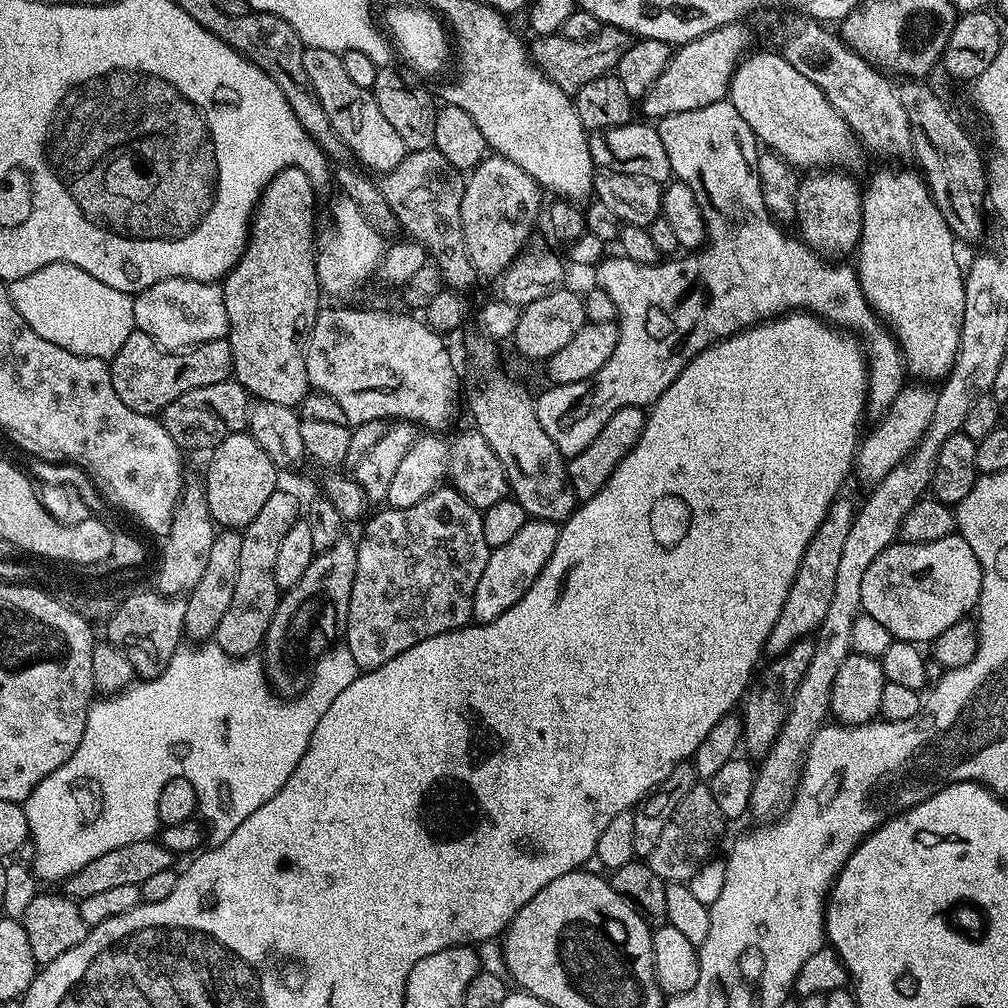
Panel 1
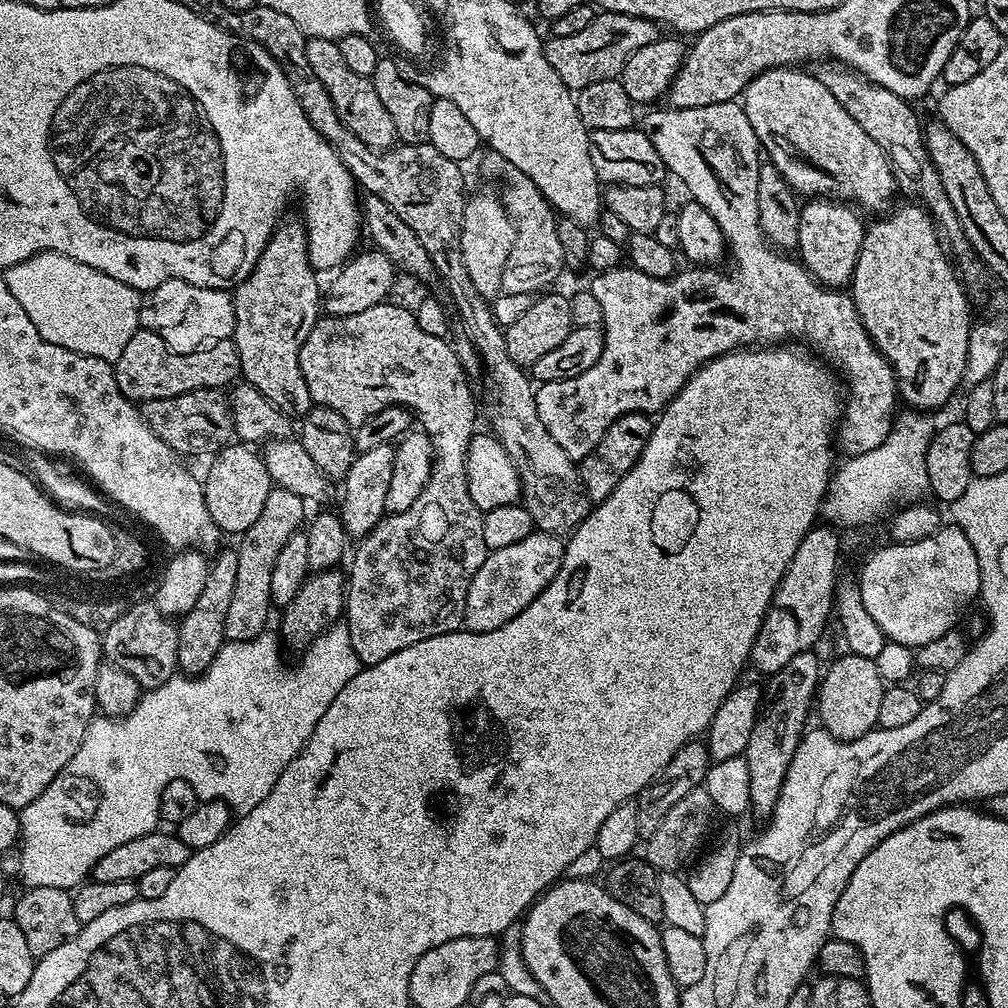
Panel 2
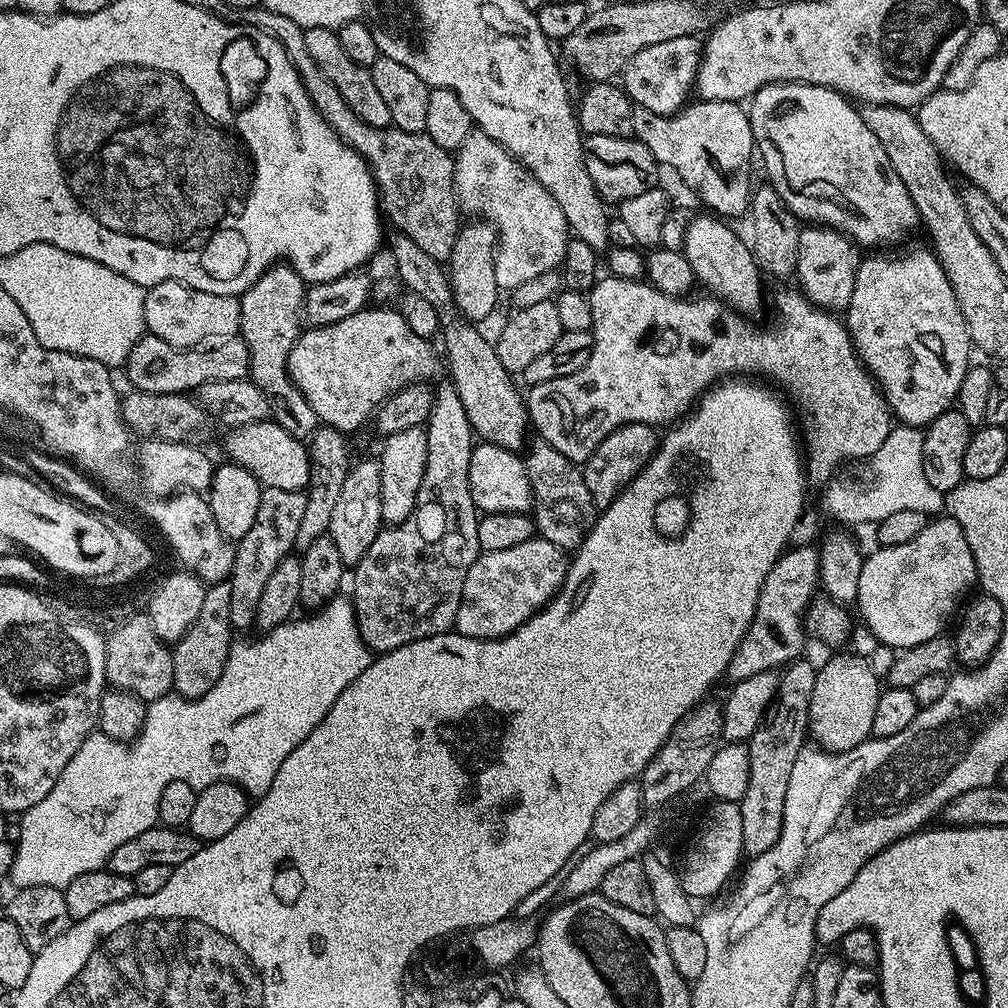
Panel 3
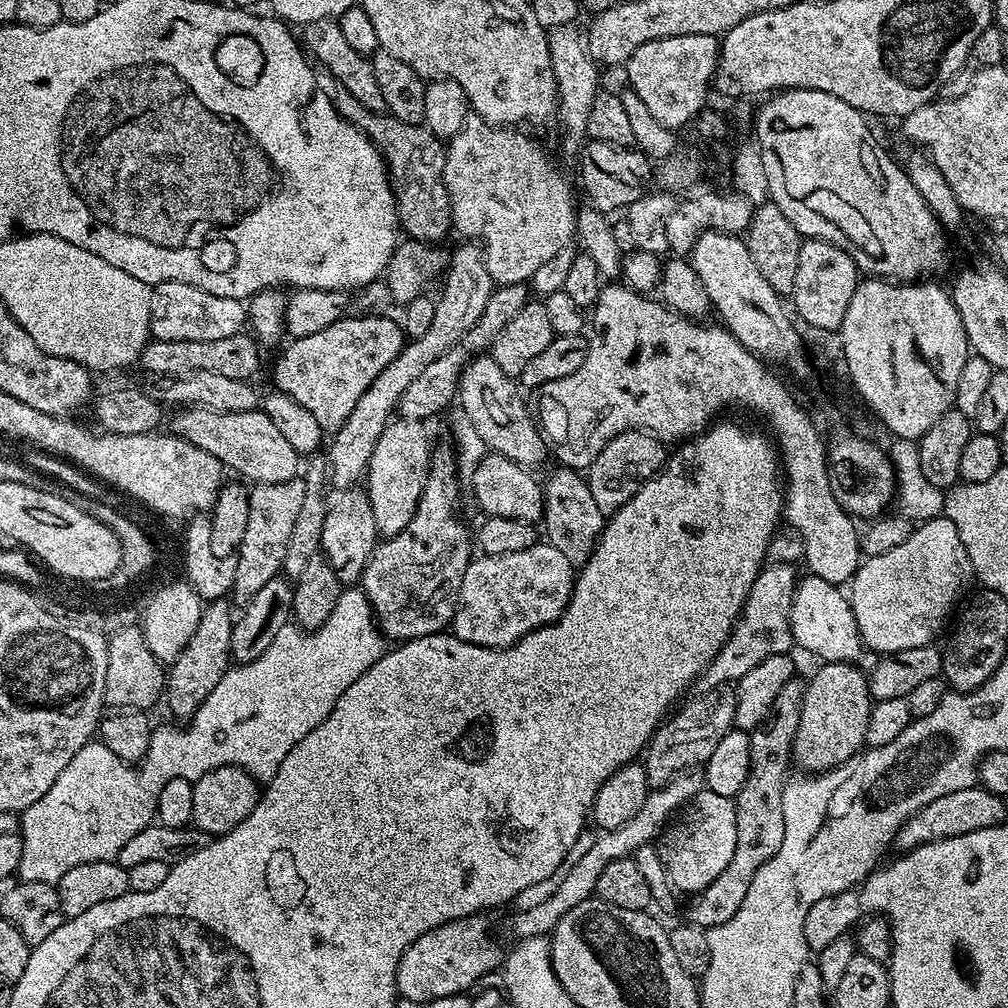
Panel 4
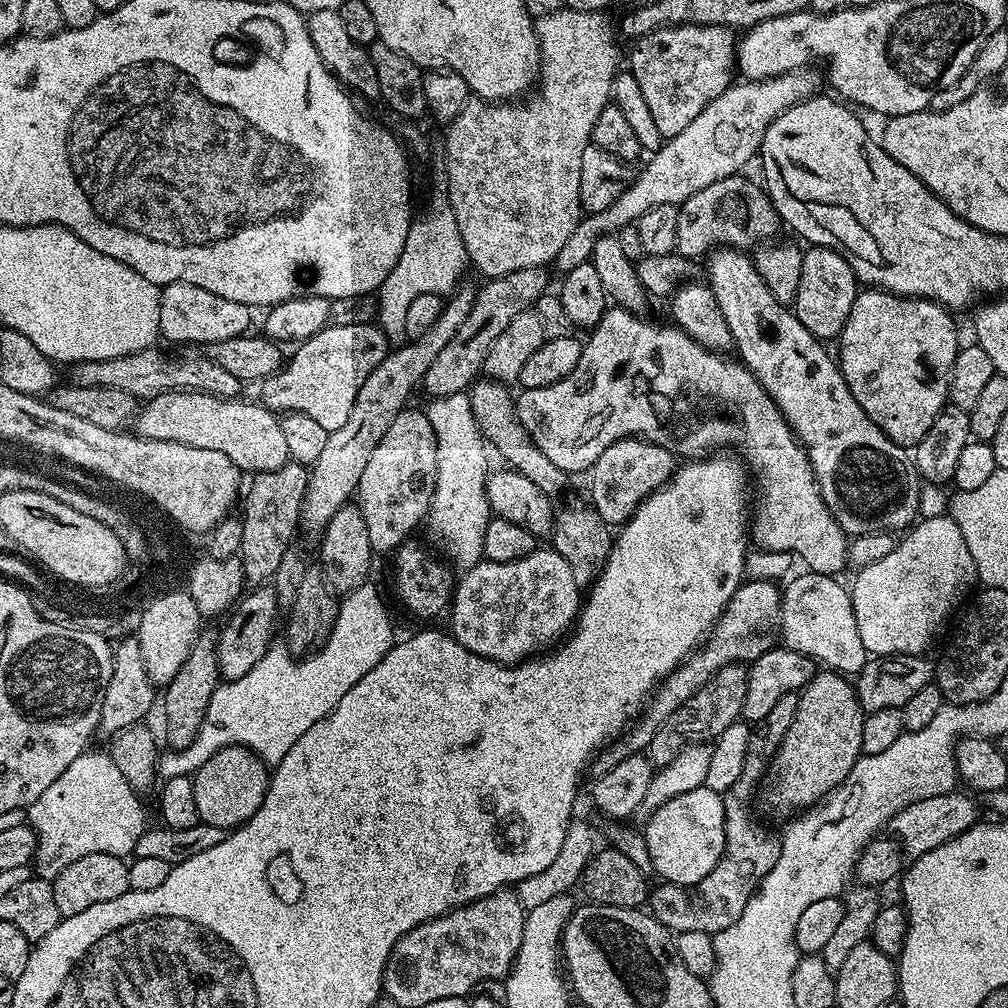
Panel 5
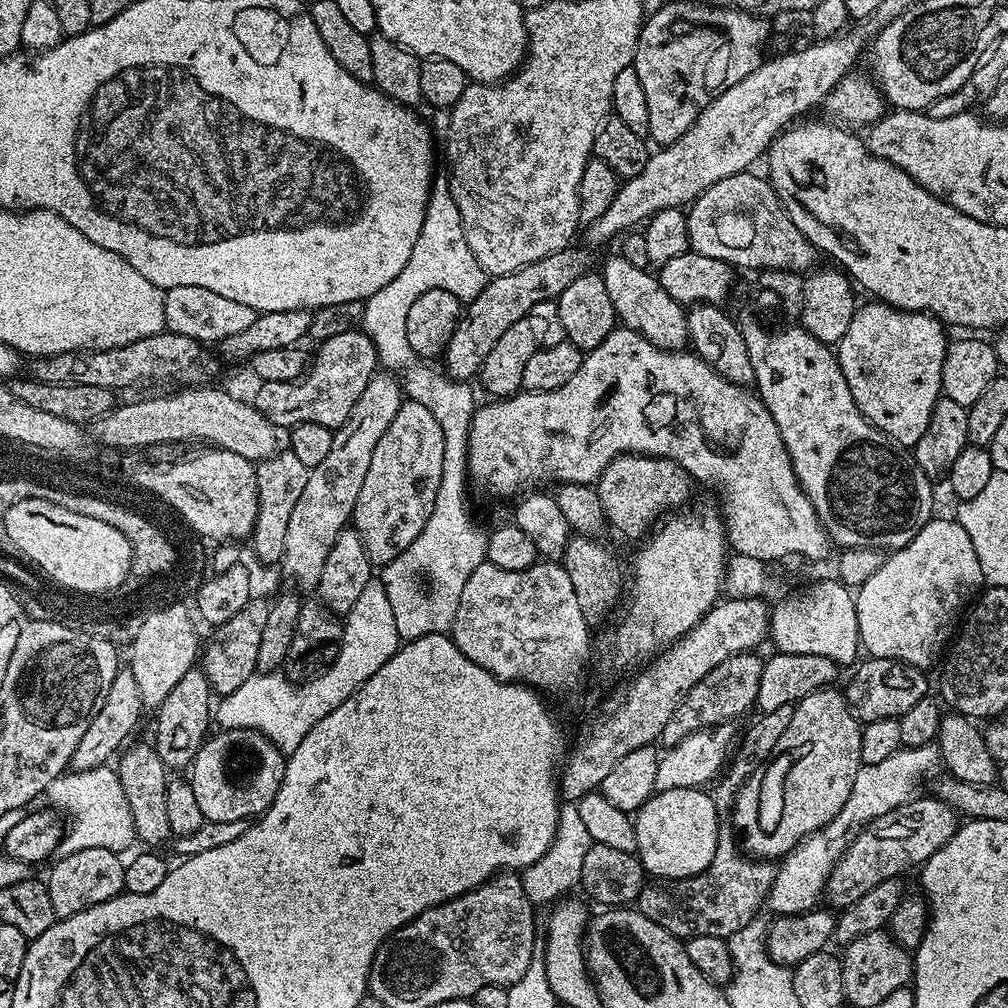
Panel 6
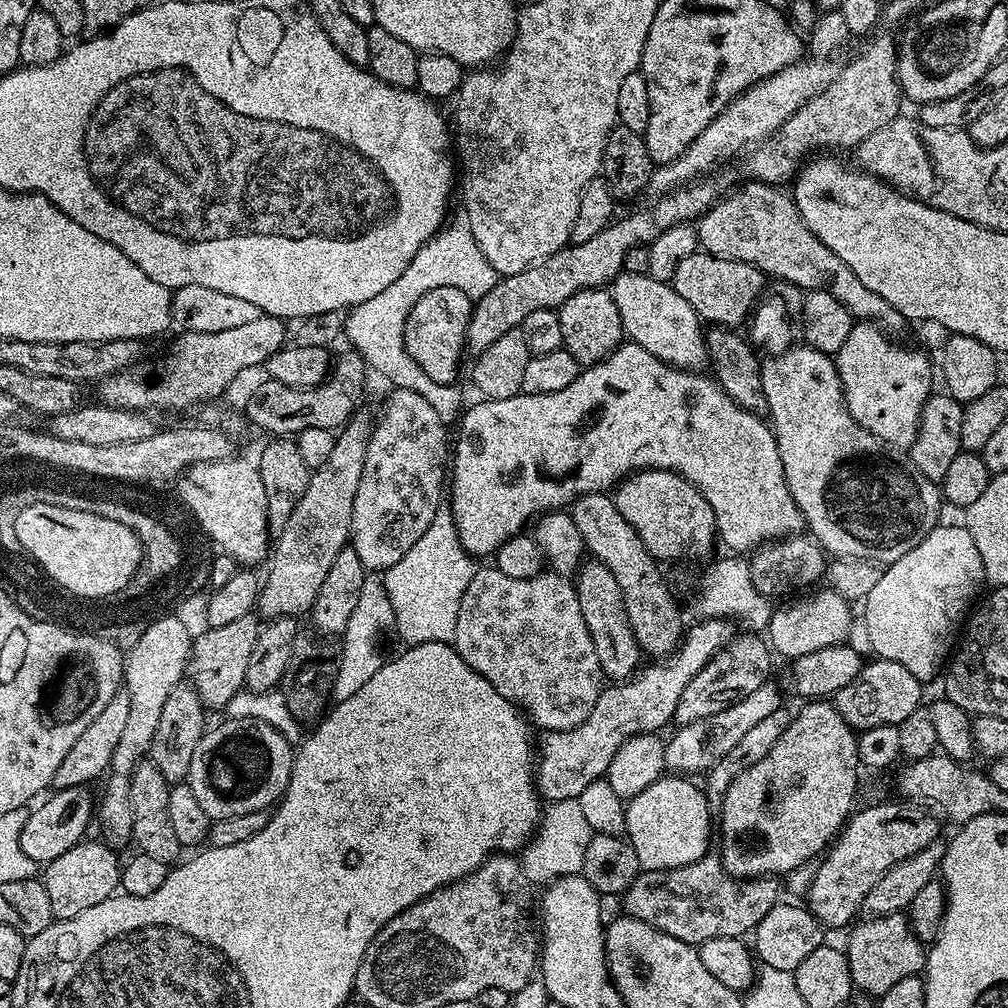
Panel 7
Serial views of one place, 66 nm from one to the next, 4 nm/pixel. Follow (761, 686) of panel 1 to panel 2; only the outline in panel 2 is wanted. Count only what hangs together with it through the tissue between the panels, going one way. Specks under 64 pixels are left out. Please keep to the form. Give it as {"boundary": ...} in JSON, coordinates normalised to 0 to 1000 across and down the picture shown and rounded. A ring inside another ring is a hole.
{"boundary":[[[806,645],[791,649],[789,653],[784,653],[784,657],[780,657],[780,661],[776,661],[776,665],[761,672],[760,693],[754,703],[754,710],[748,716],[748,724],[744,724],[744,728],[748,728],[748,768],[744,768],[743,803],[750,810],[765,811],[766,805],[770,803],[780,764],[788,752],[788,744],[792,744],[794,733],[803,721],[802,709],[807,709],[815,670],[815,658],[810,649]],[[768,692],[772,692],[770,698]],[[778,736],[782,738],[780,742],[770,742],[770,738]]]}

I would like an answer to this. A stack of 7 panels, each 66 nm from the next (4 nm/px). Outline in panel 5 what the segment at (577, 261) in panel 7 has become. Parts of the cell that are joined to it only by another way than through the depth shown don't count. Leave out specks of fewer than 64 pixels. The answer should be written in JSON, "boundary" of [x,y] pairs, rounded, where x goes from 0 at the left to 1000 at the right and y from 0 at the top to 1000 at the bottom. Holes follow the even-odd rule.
{"boundary":[[[523,266],[483,279],[484,283],[480,288],[478,286],[475,289],[474,297],[468,304],[468,311],[462,315],[454,331],[450,331],[442,347],[435,351],[427,367],[423,367],[419,385],[429,392],[427,394],[439,395],[446,391],[464,389],[467,386],[476,371],[474,370],[476,365],[478,367],[481,364],[490,335],[494,335],[494,331],[498,331],[498,327],[502,327],[502,323],[506,323],[506,319],[510,319],[514,312],[525,309],[532,299],[541,293],[540,272],[535,266]]]}

